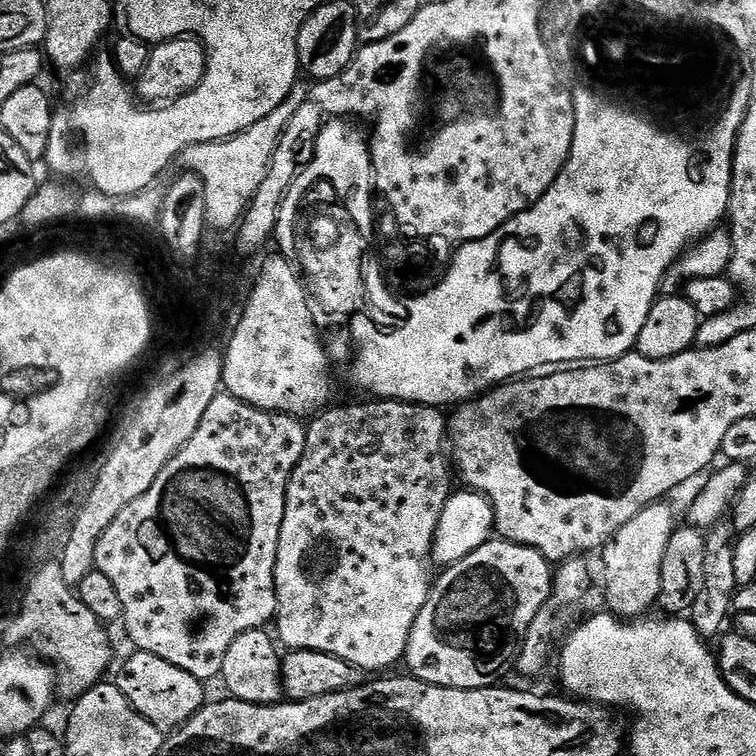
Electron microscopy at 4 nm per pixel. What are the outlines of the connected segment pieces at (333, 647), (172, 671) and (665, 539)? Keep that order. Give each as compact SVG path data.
M373 399L373 404L344 404L341 408L335 406L329 407L327 410L321 411L319 415L307 425L308 437L306 438L306 450L304 457L298 462L298 466L294 470L294 474L288 483L286 490L286 514L282 522L282 534L278 542L278 558L276 559L276 614L274 617L274 628L278 633L278 640L285 649L295 650L318 650L322 654L334 654L338 658L342 658L346 662L350 662L356 668L360 668L366 674L380 674L383 668L392 668L397 663L403 661L404 651L410 642L410 632L414 630L414 624L418 618L418 614L424 606L426 606L426 598L430 594L434 583L434 565L432 563L432 554L434 551L434 538L436 537L436 527L440 519L444 517L444 507L452 496L454 485L452 485L452 476L454 480L454 472L450 467L450 460L447 455L440 453L440 447L446 444L446 416L439 407L432 407L424 404L411 404L404 400L393 399Z
M133 651L133 656L120 668L120 677L114 680L117 688L126 694L130 706L142 718L146 718L162 734L175 733L177 728L188 721L194 713L200 711L206 703L205 685L194 674L178 670L166 658L158 658L149 652Z
M653 502L634 514L604 545L604 600L612 615L640 618L657 607L662 590L662 558L666 558L666 546L677 527L678 521L668 502Z

